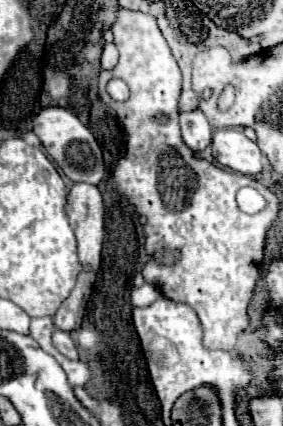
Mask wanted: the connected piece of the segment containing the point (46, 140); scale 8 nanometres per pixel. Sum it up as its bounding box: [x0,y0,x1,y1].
[33,106,105,184]

